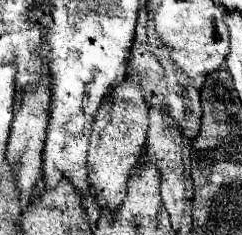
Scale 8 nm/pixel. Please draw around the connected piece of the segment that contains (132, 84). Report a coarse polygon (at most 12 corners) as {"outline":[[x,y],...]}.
{"outline":[[135,75],[91,127],[89,183],[115,211],[141,157],[149,103]]}

